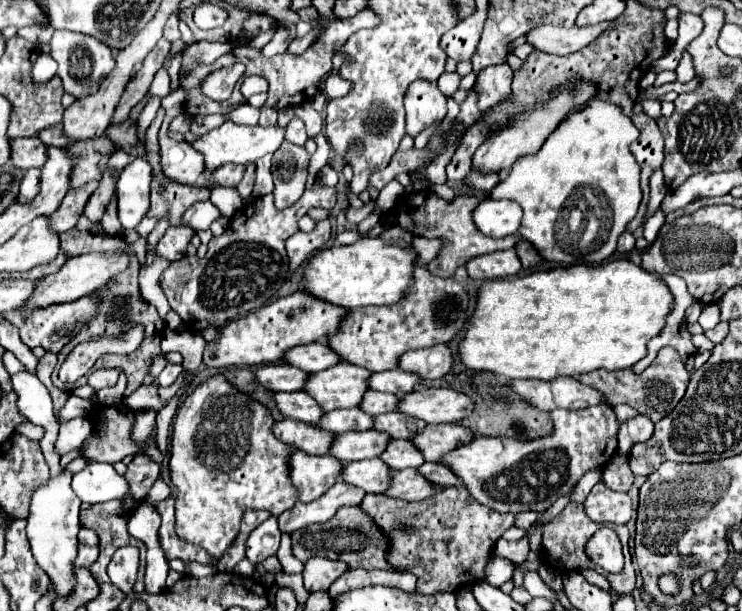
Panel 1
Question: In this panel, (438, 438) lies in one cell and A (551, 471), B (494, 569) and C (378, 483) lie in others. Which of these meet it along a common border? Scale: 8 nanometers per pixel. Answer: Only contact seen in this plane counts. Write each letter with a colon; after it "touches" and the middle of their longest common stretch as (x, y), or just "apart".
A: touches (457, 447)
B: apart
C: apart

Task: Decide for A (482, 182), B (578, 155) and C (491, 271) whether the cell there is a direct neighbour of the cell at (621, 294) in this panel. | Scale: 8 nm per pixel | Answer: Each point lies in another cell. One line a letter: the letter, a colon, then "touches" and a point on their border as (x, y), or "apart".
A: apart
B: touches (580, 263)
C: touches (498, 278)

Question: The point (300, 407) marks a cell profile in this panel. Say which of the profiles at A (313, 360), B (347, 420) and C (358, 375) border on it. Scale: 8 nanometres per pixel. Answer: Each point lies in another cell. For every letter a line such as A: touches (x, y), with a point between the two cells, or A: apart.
A: apart
B: touches (319, 418)
C: touches (313, 399)

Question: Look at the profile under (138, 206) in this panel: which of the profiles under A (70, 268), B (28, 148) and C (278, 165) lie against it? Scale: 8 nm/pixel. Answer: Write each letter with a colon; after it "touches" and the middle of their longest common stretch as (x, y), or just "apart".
A: apart
B: apart
C: apart

